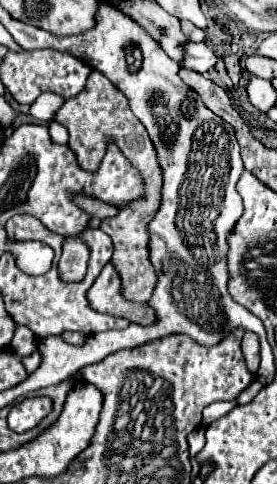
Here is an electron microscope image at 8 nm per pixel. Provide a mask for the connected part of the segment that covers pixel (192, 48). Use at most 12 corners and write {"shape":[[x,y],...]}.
{"shape":[[187,43],[183,47],[185,69],[205,73],[217,57],[207,43]]}

